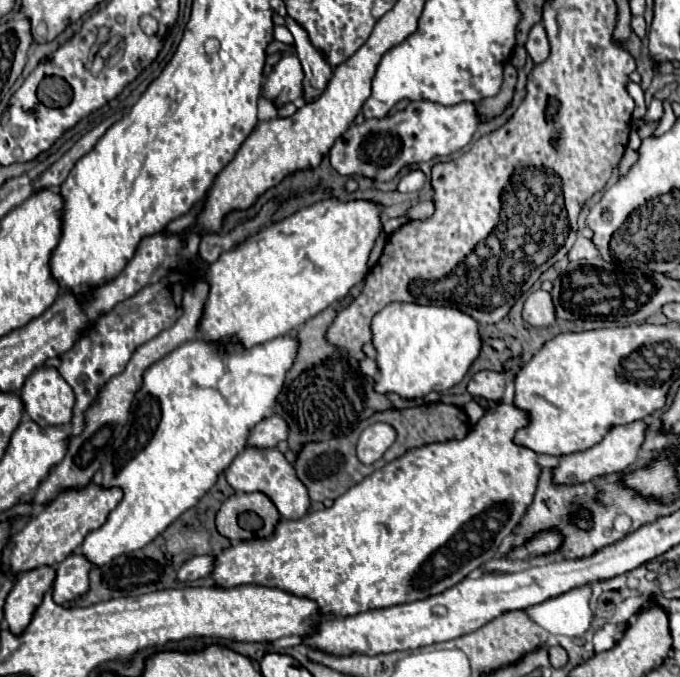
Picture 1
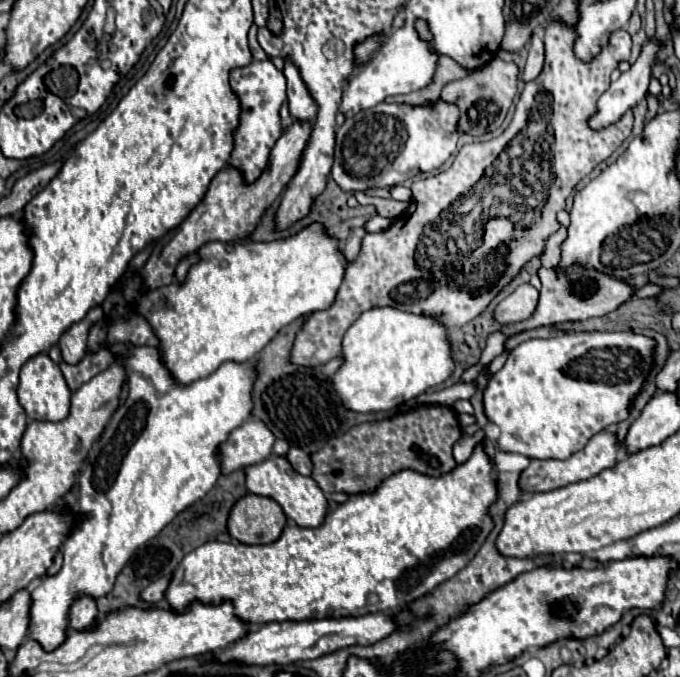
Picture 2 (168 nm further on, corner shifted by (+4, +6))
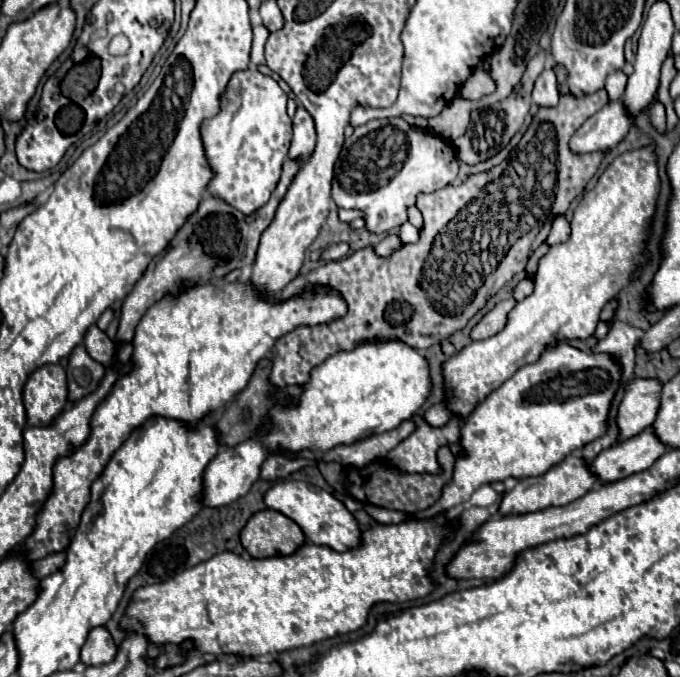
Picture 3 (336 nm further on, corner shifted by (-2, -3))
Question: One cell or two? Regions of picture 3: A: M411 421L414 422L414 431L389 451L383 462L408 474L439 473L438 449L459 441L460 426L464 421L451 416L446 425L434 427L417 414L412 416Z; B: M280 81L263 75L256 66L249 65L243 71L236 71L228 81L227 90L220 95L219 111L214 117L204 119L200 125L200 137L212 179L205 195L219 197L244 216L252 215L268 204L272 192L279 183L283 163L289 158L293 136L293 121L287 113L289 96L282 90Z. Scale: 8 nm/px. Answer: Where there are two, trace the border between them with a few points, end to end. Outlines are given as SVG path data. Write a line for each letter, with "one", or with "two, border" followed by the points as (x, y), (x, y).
A: one
B: one

